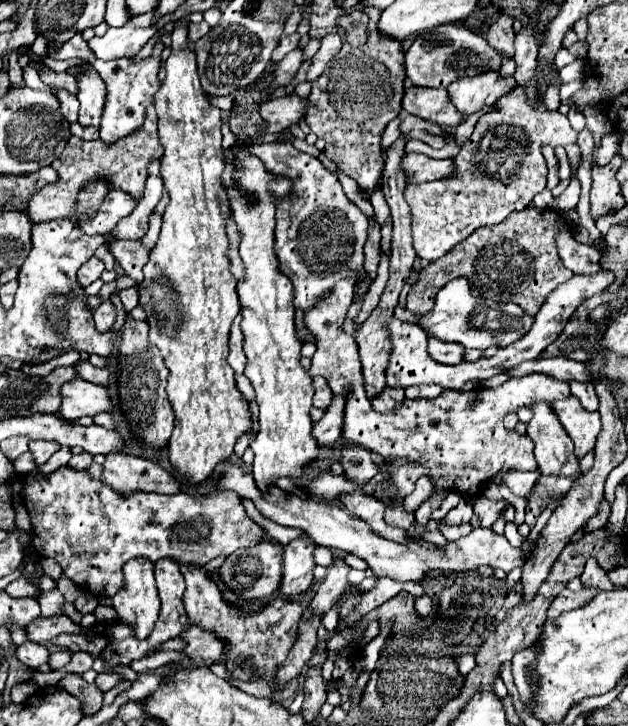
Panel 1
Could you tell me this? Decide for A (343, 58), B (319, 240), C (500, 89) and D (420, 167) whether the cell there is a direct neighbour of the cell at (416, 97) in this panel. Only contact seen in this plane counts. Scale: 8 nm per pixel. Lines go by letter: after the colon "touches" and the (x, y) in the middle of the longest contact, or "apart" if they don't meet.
A: touches (402, 98)
B: apart
C: touches (453, 104)
D: apart

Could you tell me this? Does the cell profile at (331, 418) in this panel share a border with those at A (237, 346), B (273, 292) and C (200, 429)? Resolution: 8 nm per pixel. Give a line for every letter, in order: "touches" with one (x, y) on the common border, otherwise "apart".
A: apart
B: touches (314, 437)
C: apart

